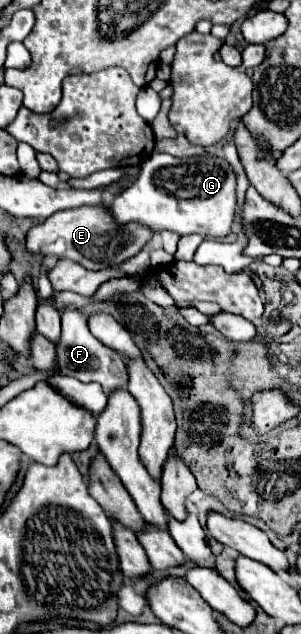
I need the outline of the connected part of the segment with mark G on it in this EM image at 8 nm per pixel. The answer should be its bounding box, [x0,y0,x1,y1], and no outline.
[110,152,236,238]

